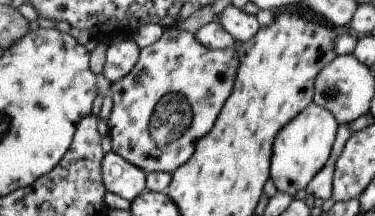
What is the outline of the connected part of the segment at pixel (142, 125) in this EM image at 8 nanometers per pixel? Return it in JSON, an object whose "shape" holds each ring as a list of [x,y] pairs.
{"shape":[[[174,26],[166,28],[152,45],[139,49],[132,71],[109,85],[112,107],[106,124],[111,150],[145,174],[172,173],[179,168],[192,155],[195,141],[212,129],[232,89],[239,62],[235,51],[236,47],[232,50],[206,49],[191,33]]]}

